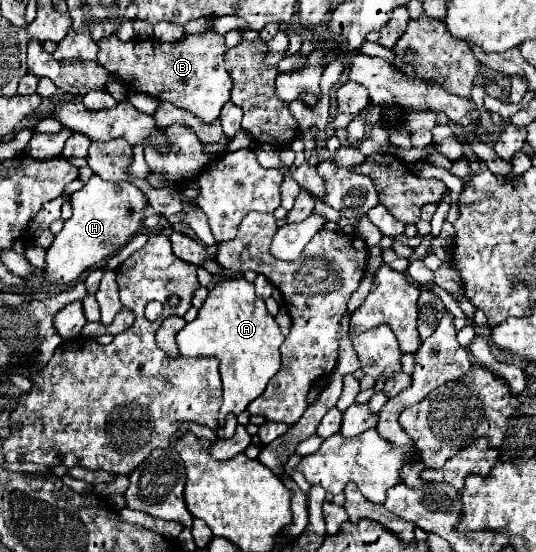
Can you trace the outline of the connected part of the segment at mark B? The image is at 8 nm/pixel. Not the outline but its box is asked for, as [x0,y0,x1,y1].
[98,31,232,123]

